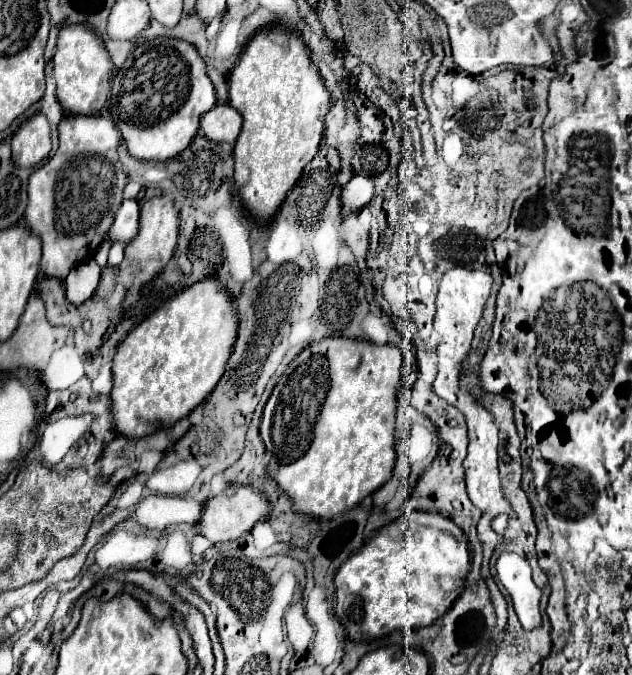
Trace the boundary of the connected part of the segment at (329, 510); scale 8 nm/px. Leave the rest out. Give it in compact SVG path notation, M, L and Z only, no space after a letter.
M331 336L327 340L321 340L317 344L307 346L299 358L295 358L287 372L281 376L279 384L273 388L271 398L265 404L263 418L261 418L261 438L265 442L267 452L271 452L269 460L269 476L283 488L283 492L291 500L293 512L305 514L305 516L315 516L315 518L331 518L339 512L345 512L353 506L357 506L365 496L373 494L377 488L381 488L393 474L395 466L395 410L397 410L397 384L401 380L399 376L401 368L401 350L393 344L377 346L373 342L365 340L353 340L353 338L343 338L343 336Z

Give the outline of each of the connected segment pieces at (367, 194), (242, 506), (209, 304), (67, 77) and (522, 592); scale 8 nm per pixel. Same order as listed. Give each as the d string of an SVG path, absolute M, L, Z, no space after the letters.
M353 176L341 190L341 206L349 212L357 212L373 198L373 182L367 176Z
M231 484L231 486L227 486L225 492L209 498L205 502L205 510L199 520L199 532L203 536L207 536L213 544L237 540L243 534L247 534L255 526L255 522L267 520L267 514L269 514L269 502L265 500L263 492L259 492L257 488L251 488L251 486Z
M217 278L193 284L135 326L113 358L111 414L117 434L145 438L189 416L223 376L235 338L237 312Z
M85 24L61 28L53 56L53 76L57 82L57 98L69 114L97 114L111 92L113 62L103 46L103 40Z
M501 552L495 570L499 582L505 586L505 590L513 600L513 608L523 628L525 630L537 628L541 624L541 612L539 612L541 590L535 586L531 578L529 562L515 552Z

